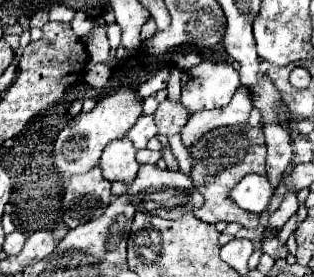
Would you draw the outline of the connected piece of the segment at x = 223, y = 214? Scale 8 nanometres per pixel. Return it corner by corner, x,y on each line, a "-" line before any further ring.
254,109
250,113
250,119
242,125
234,125
234,127
222,127
222,129
214,129
210,131
210,135
206,135
204,139
200,139
200,143
196,143
192,149
192,159
194,159
194,167
192,167
192,181
194,187
204,195
206,203
202,209
196,209
194,215
204,221
204,223
218,223
218,221
234,221
240,223
246,229
256,229
258,227
258,215
250,213
250,211
242,211
230,197
228,191
248,173
260,173
264,175
264,161
266,161
266,143
264,143
264,135
262,135
262,123
260,123
260,111

